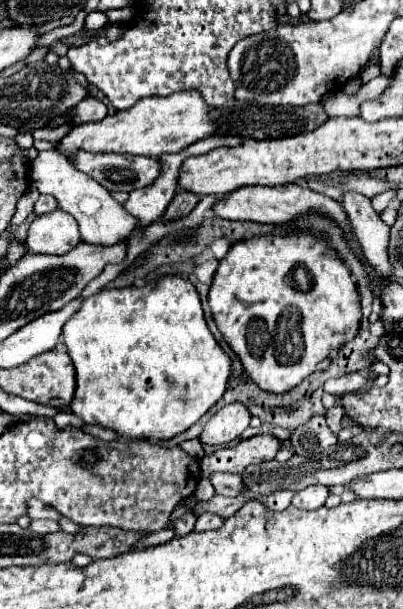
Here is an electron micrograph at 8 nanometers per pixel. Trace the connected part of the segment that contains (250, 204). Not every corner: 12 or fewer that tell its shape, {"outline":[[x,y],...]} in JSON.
{"outline":[[298,183],[242,187],[212,207],[220,219],[286,223],[320,209],[346,231],[334,199]]}

